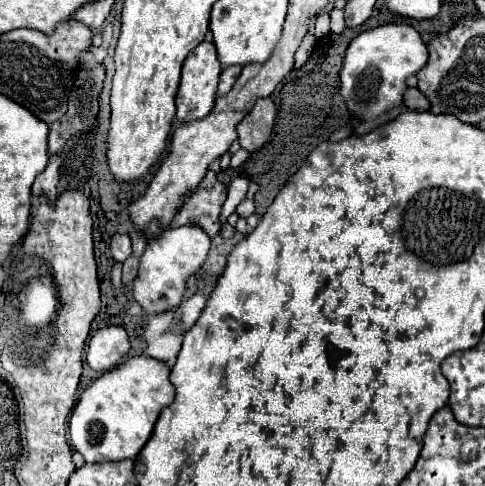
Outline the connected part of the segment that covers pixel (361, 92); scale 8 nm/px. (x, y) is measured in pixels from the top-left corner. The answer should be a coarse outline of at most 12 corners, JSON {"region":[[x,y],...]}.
{"region":[[408,24],[360,32],[340,94],[362,120],[400,106],[428,60]]}

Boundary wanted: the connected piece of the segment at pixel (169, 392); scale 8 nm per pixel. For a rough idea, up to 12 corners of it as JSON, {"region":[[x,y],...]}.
{"region":[[134,356],[70,418],[86,464],[136,458],[174,400],[170,370]]}

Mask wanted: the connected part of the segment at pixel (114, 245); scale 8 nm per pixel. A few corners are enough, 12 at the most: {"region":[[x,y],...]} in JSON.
{"region":[[114,234],[110,252],[116,262],[124,262],[132,252],[128,234]]}

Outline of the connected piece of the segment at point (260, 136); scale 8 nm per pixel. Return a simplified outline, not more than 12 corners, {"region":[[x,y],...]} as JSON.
{"region":[[260,98],[236,126],[240,146],[262,148],[276,120],[274,102]]}

